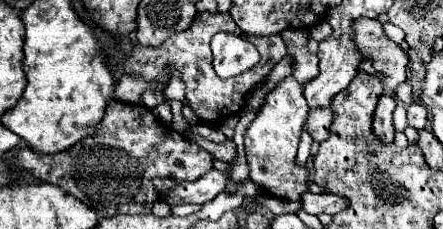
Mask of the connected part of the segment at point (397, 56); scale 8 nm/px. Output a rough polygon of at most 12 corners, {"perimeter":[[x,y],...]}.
{"perimeter":[[380,21],[356,33],[386,89],[406,81],[408,57],[386,37]]}

